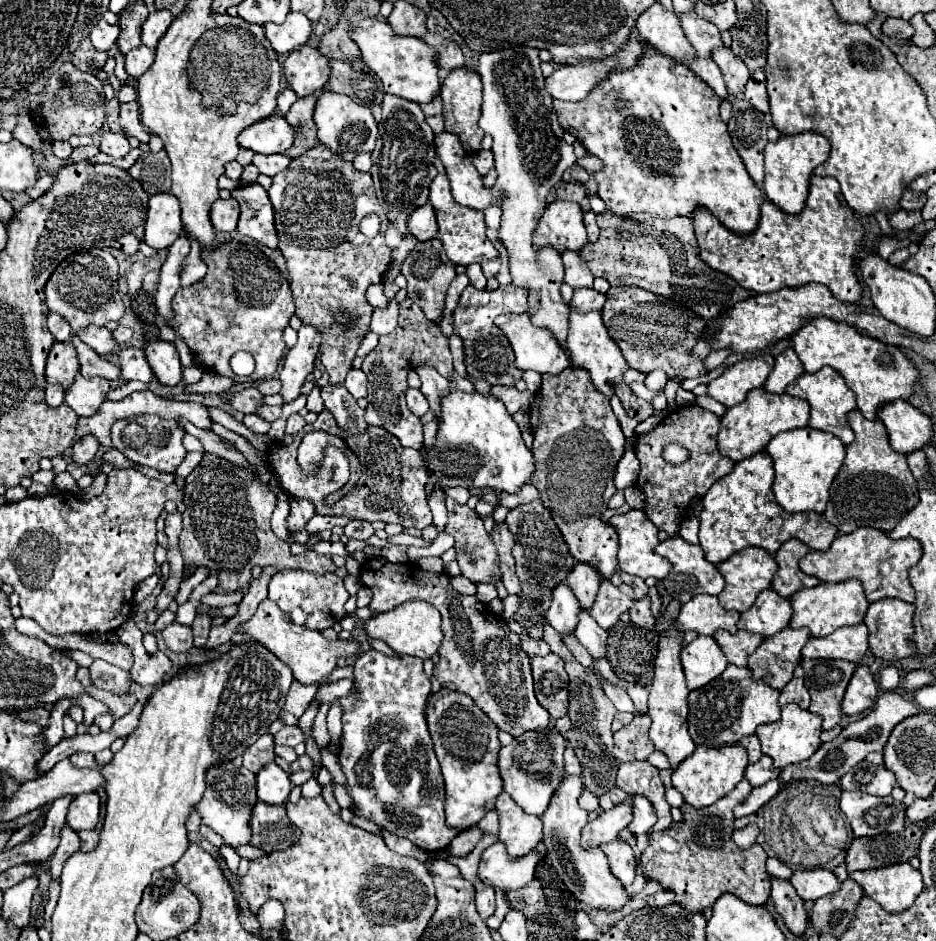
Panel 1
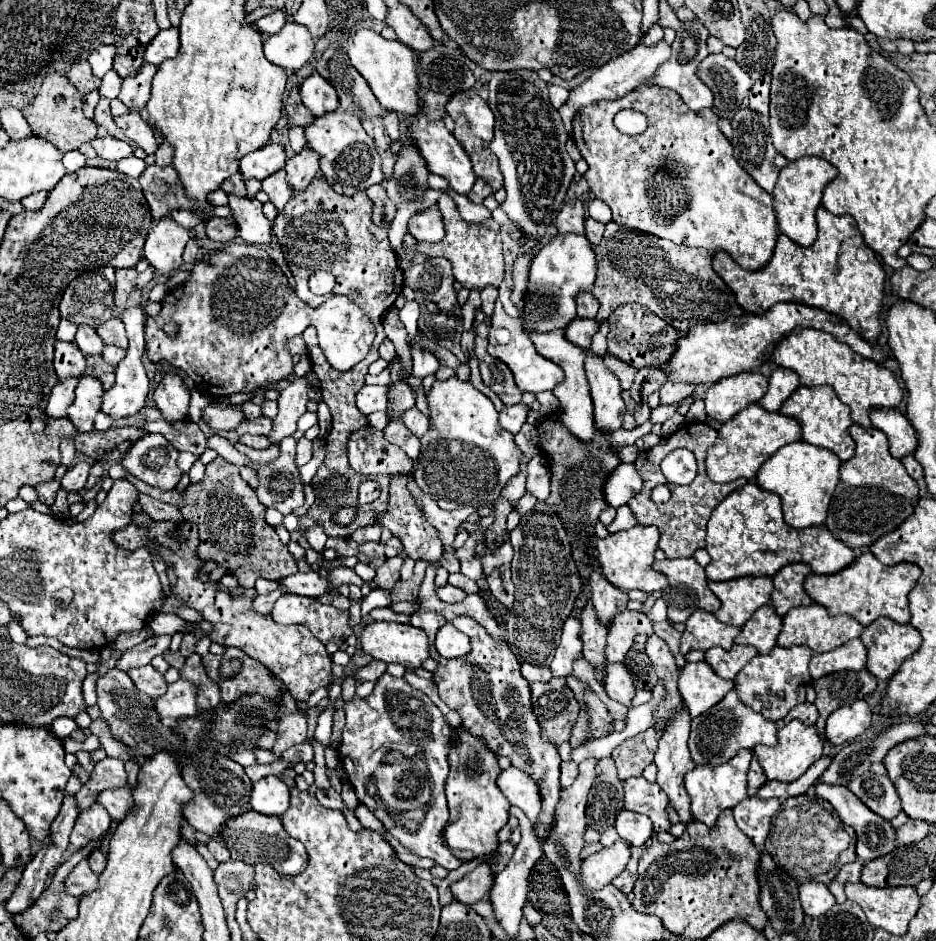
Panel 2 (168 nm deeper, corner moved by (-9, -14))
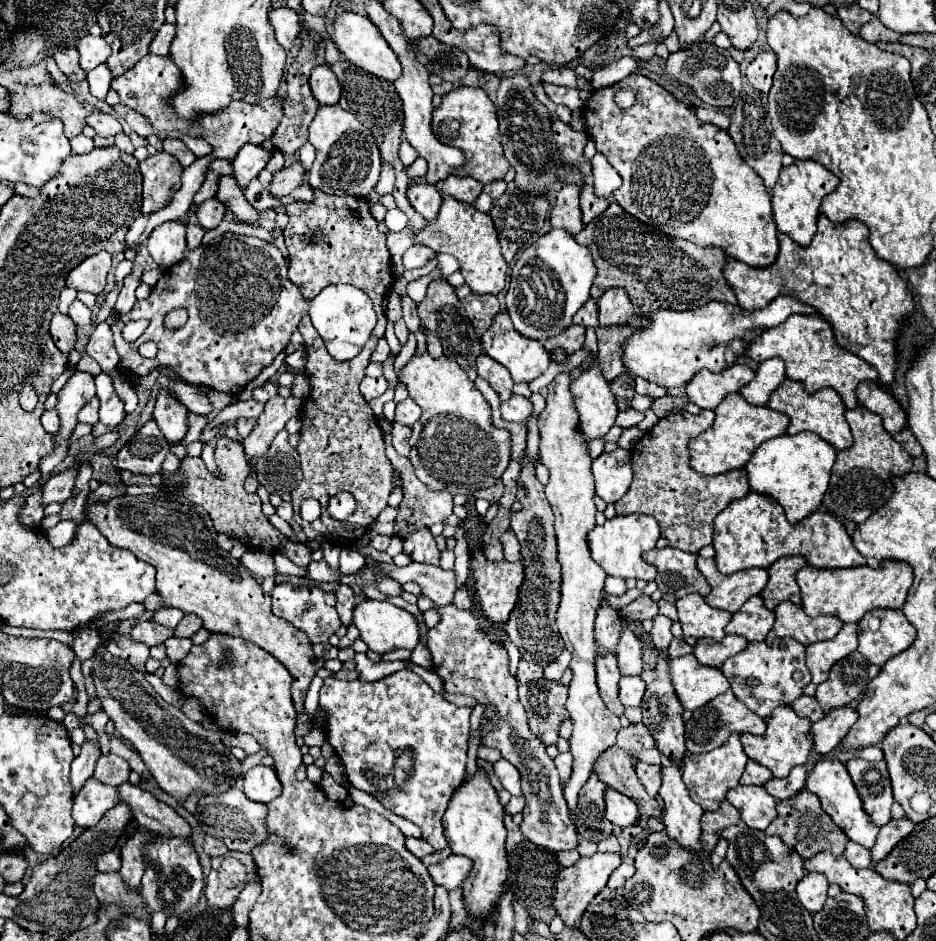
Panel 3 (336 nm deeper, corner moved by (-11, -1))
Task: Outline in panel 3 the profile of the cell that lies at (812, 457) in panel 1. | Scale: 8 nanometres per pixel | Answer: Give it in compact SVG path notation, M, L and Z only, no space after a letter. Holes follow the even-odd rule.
M811 431L769 439L761 447L757 447L749 463L745 465L749 489L773 497L785 509L787 521L799 523L821 505L823 493L829 485L831 467L835 463L835 453L837 451L827 441Z

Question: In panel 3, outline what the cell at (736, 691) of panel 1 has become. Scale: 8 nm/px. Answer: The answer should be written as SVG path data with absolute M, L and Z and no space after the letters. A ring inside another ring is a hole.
M731 691L711 699L707 705L693 711L693 717L685 723L687 749L691 753L713 751L715 747L721 747L729 739L731 733L753 733L753 735L765 733L765 721L761 717L757 717L755 713L751 713L745 705L741 705L741 701Z

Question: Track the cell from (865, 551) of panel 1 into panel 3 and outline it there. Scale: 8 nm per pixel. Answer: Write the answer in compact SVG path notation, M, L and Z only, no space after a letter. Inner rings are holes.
M885 561L879 569L849 567L849 569L817 569L805 565L797 573L801 589L801 607L809 617L833 615L843 623L857 623L871 609L901 609L913 581L913 569L907 563Z

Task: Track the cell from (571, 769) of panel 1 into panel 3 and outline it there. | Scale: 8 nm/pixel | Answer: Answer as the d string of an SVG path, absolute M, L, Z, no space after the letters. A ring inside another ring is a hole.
M559 753L555 757L555 767L559 771L559 777L561 777L561 783L565 785L571 777L571 765L573 765L573 757L569 753Z

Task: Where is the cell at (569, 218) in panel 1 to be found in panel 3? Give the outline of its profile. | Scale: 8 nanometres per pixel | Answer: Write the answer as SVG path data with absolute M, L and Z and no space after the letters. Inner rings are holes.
M553 229L547 235L541 235L537 243L527 247L515 261L511 285L505 297L505 311L523 337L545 341L571 325L573 315L589 299L593 279L595 265L589 249L579 245L567 231Z

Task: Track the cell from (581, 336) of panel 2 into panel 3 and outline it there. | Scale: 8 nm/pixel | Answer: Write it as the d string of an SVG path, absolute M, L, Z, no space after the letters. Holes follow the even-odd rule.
M571 325L569 329L565 329L565 333L547 339L543 347L547 349L547 353L553 353L553 349L565 349L565 353L571 355L583 347L583 341L585 341L585 327Z

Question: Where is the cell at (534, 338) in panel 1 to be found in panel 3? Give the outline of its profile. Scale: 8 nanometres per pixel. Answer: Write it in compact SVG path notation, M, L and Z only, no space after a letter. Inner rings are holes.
M499 313L493 321L493 325L483 333L483 351L495 359L497 363L501 363L503 367L509 369L511 373L511 379L515 383L529 383L533 381L535 377L539 377L551 363L551 357L549 353L543 349L543 345L539 341L533 341L533 339L527 339L527 337L521 337L515 329L513 329L513 323L509 319L507 313Z

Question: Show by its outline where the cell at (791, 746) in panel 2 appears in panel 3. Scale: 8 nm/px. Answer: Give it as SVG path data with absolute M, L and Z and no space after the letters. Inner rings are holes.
M777 707L771 717L767 719L767 731L763 735L751 735L751 733L743 733L741 735L741 743L743 749L747 753L749 759L753 759L755 763L767 767L773 777L787 777L789 771L797 765L803 765L809 757L811 751L811 739L809 739L809 729L811 723L805 717L799 717L791 707Z

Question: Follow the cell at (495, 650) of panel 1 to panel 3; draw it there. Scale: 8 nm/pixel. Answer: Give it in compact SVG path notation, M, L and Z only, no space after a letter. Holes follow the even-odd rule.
M455 605L439 609L441 621L429 629L427 647L433 657L433 669L443 679L447 693L463 693L485 705L485 717L493 719L497 727L485 735L485 745L499 749L501 757L511 761L521 773L521 789L527 801L523 809L523 823L519 825L523 837L553 853L571 851L577 847L577 831L569 817L563 785L559 781L553 759L547 757L545 745L529 731L527 715L517 697L517 679L509 673L507 649L493 643L479 627L471 611L461 611Z

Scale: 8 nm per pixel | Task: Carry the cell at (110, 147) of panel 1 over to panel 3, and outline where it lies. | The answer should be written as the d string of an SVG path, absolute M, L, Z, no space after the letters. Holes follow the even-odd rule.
M93 111L91 115L87 115L87 125L93 127L97 131L97 135L101 135L101 137L121 133L121 123L115 117L101 113L101 111Z

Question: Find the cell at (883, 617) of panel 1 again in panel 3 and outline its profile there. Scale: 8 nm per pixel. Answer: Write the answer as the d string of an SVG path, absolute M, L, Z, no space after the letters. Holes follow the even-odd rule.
M873 609L859 621L859 647L857 651L865 655L873 665L883 665L897 653L901 653L905 647L909 647L915 641L915 627L907 621L903 611L889 611L889 609Z

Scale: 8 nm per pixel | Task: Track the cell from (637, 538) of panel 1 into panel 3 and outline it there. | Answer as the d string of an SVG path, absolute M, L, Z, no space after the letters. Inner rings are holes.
M627 515L627 517L613 517L607 519L601 527L593 527L587 533L587 543L593 561L605 569L607 575L621 577L621 579L643 579L643 581L653 581L657 575L657 569L649 563L643 561L643 553L653 549L657 539L659 539L659 525L653 517L649 515Z

